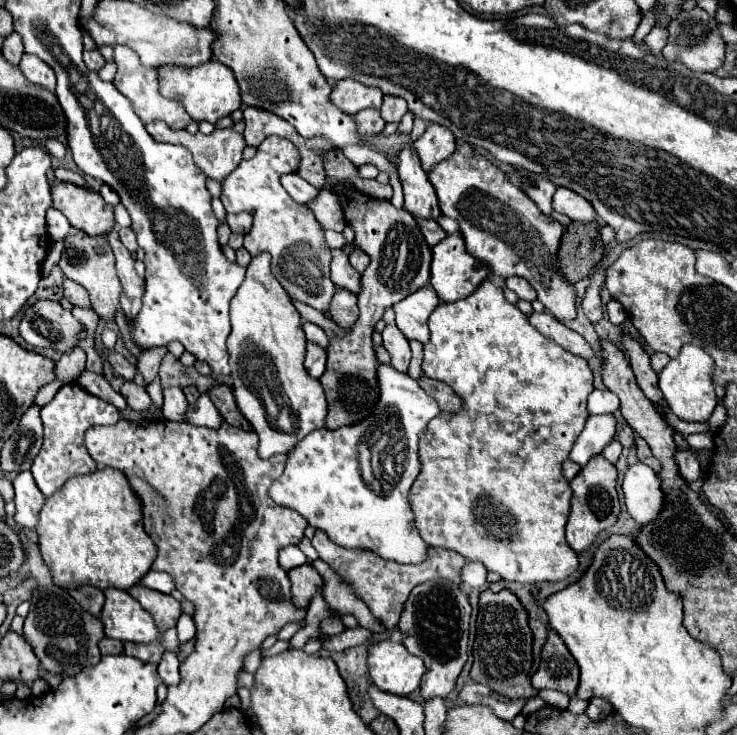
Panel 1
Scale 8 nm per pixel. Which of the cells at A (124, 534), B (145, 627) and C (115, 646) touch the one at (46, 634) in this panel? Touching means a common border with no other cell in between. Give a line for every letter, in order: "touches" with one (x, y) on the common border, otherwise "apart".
A: touches (61, 586)
B: touches (102, 626)
C: touches (98, 645)

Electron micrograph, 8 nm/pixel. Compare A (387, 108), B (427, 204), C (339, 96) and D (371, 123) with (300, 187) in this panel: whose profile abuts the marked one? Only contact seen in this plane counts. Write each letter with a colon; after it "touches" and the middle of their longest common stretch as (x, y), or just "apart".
A: apart
B: apart
C: apart
D: apart

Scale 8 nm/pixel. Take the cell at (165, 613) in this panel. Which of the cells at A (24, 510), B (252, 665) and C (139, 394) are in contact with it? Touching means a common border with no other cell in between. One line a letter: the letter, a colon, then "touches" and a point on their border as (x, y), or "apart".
A: apart
B: apart
C: apart

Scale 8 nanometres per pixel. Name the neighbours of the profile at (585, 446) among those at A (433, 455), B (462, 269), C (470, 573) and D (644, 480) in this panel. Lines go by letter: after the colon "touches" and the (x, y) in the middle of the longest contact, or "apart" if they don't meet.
A: touches (577, 436)
B: apart
C: apart
D: apart

